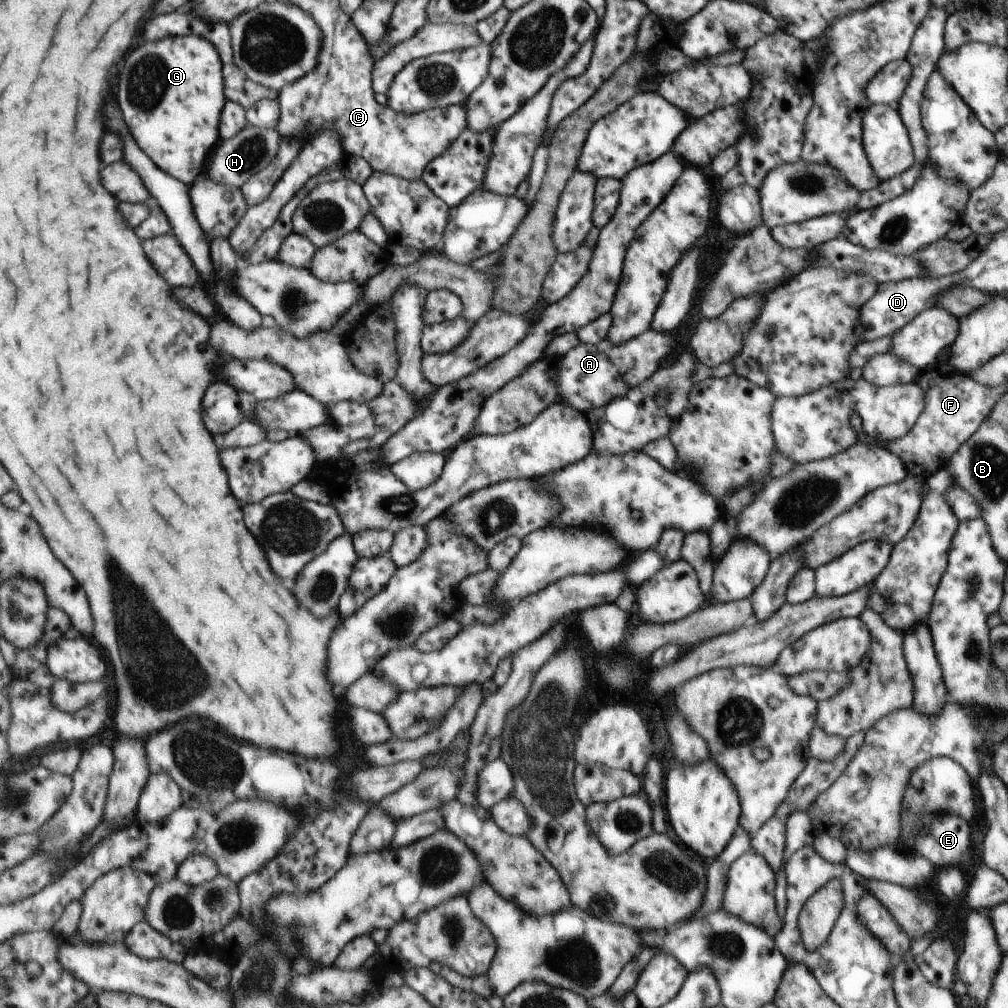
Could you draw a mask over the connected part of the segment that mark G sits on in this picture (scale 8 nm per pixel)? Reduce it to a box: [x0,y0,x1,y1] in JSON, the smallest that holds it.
[117,36,228,185]

